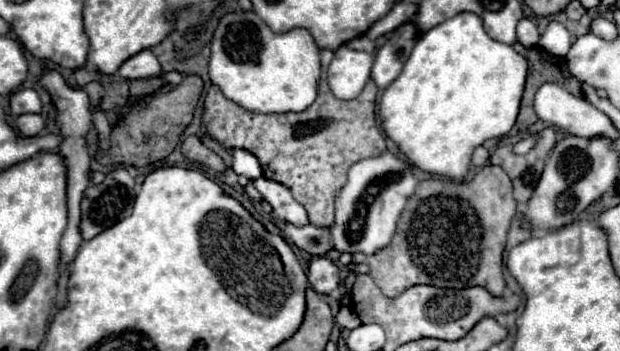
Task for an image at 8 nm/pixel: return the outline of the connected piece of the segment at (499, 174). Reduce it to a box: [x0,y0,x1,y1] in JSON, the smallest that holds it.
[352,165,514,299]

